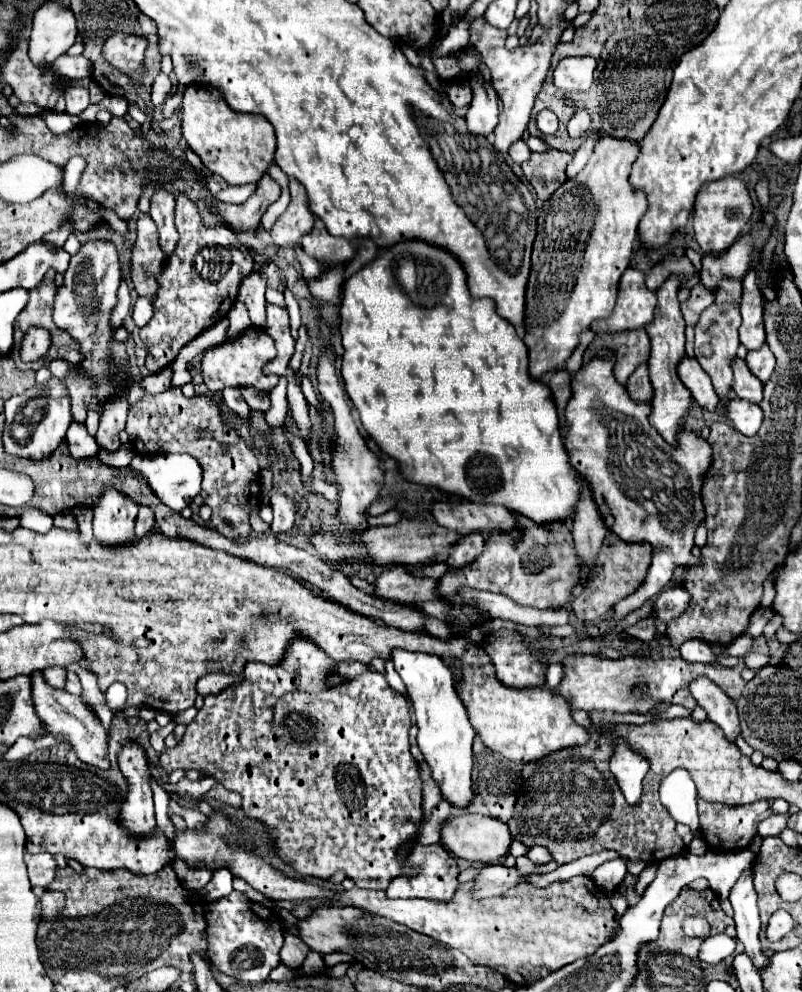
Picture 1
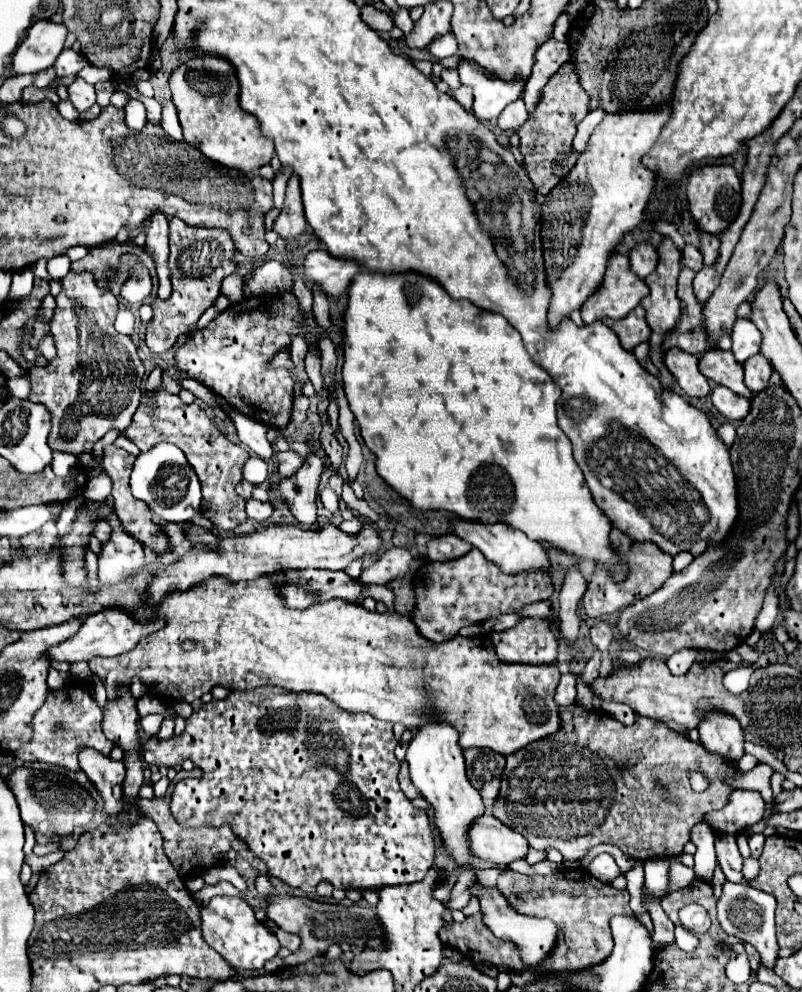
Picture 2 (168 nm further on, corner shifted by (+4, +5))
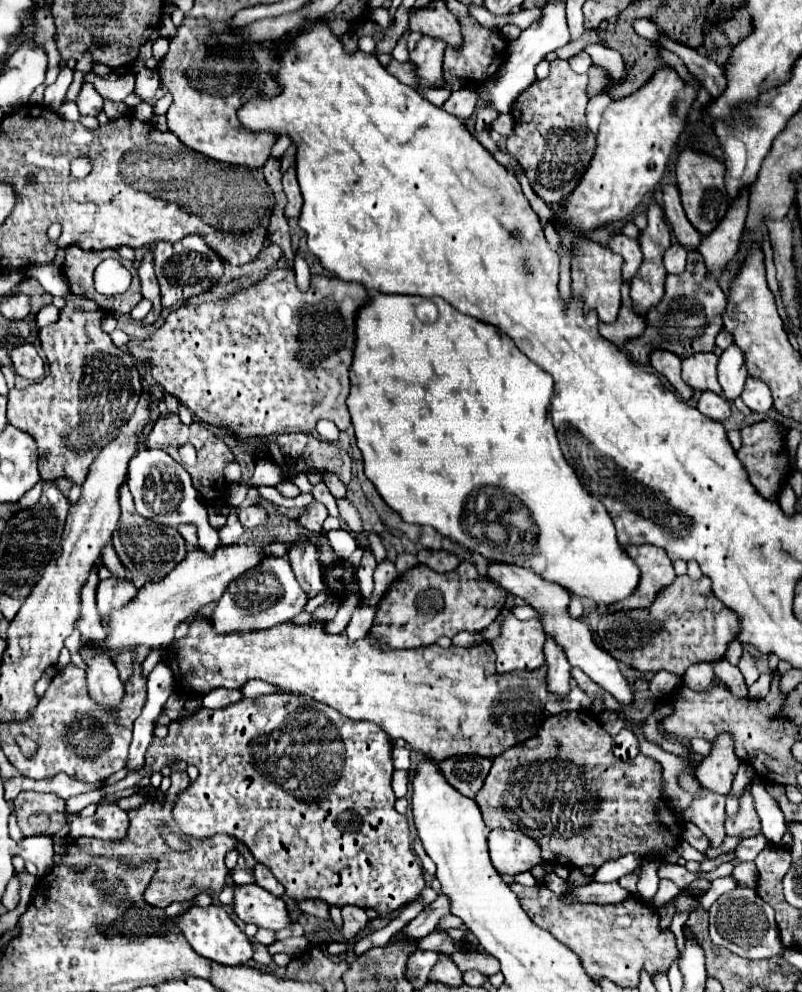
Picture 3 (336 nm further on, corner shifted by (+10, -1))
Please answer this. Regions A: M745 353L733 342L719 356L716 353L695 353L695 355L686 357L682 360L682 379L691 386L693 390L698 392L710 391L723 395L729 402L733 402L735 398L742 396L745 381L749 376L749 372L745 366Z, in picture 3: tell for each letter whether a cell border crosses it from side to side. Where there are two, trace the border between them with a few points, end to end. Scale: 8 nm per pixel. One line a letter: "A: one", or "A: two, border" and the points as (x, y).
A: two, border (719, 357), (717, 362), (717, 379), (721, 385), (722, 394)

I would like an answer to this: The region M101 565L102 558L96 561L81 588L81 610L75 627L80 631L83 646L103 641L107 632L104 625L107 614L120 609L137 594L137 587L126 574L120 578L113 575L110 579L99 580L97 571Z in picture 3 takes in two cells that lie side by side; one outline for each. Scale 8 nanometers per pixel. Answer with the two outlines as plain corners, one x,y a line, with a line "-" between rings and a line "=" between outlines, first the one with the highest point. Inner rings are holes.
102,558
96,561
93,570
90,571
89,578
81,588
81,610
75,627
80,631
83,646
96,643
97,640
103,641
103,638
106,637
107,630
104,620
98,613
96,606
96,589
99,582
97,571
101,565
=
126,574
120,578
113,575
110,579
99,580
96,606
101,618
104,620
110,611
120,609
122,605
129,603
133,600
134,594
137,594
137,587

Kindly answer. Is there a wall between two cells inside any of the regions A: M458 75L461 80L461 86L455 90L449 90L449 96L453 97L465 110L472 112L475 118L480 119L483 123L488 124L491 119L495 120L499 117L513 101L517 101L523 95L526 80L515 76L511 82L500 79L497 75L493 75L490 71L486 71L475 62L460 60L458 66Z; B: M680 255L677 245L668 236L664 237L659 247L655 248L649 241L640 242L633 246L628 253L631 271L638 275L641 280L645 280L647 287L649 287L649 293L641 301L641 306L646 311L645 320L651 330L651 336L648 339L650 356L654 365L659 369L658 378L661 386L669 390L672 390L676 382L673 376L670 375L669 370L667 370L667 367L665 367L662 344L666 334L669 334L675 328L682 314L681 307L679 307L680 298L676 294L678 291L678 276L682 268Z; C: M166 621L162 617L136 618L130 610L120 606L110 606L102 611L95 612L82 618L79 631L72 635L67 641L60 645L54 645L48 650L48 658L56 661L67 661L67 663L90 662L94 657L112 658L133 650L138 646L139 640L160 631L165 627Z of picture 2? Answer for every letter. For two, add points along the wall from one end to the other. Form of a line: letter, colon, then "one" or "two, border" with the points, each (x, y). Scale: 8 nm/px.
A: two, border (461, 84), (468, 86), (472, 90), (472, 111)
B: two, border (656, 248), (655, 250), (658, 254), (656, 266), (643, 279)
C: one

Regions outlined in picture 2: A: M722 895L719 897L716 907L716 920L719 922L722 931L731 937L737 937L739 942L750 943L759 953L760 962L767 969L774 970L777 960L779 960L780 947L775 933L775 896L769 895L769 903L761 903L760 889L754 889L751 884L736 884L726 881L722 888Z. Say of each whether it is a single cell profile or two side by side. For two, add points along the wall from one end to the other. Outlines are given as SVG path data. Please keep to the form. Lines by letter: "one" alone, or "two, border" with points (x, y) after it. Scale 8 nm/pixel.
A: one

